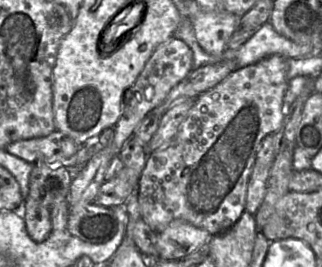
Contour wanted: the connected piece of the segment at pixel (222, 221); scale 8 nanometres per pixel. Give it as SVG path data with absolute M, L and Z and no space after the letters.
M279 55L268 56L254 64L238 68L215 87L200 94L186 119L181 124L175 137L156 151L150 152L146 166L141 174L138 184L138 201L141 219L157 234L162 232L173 220L181 219L187 223L207 231L211 236L221 234L230 229L245 211L248 182L256 160L262 140L268 134L275 134L284 120L283 105L289 81L287 67L284 59Z

